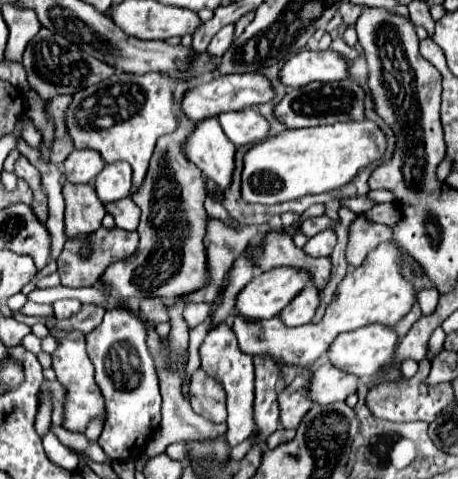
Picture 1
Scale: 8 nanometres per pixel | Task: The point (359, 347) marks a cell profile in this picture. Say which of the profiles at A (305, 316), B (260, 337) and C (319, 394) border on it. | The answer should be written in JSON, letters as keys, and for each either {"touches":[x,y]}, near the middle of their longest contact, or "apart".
{"A":"apart","B":{"touches":[359,328]},"C":{"touches":[344,370]}}

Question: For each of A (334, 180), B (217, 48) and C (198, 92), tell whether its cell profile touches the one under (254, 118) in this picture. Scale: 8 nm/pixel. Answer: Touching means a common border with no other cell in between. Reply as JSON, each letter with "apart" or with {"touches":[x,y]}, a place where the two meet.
{"A":{"touches":[260,141]},"B":"apart","C":{"touches":[236,110]}}

